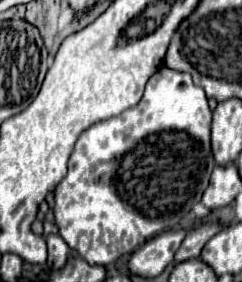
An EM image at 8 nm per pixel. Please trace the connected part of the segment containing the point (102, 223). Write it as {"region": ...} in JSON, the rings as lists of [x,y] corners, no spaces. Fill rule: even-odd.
{"region":[[[163,66],[163,68],[159,68],[157,74],[153,74],[149,78],[149,82],[145,86],[145,94],[143,94],[141,102],[135,108],[129,108],[129,110],[121,112],[119,116],[109,118],[109,120],[101,120],[101,122],[93,124],[91,128],[87,128],[79,136],[79,140],[75,144],[75,150],[69,158],[69,172],[55,188],[55,222],[57,222],[59,234],[67,242],[67,246],[71,250],[75,250],[89,264],[99,264],[99,266],[113,264],[121,256],[127,256],[127,254],[135,252],[137,248],[141,248],[145,244],[145,240],[161,234],[163,230],[169,230],[169,228],[177,226],[189,214],[189,210],[201,200],[205,188],[209,186],[209,176],[211,176],[213,166],[215,166],[215,160],[213,160],[213,154],[211,154],[211,108],[207,104],[205,90],[201,86],[197,86],[187,72],[177,72],[177,70],[171,70],[171,68]]]}

